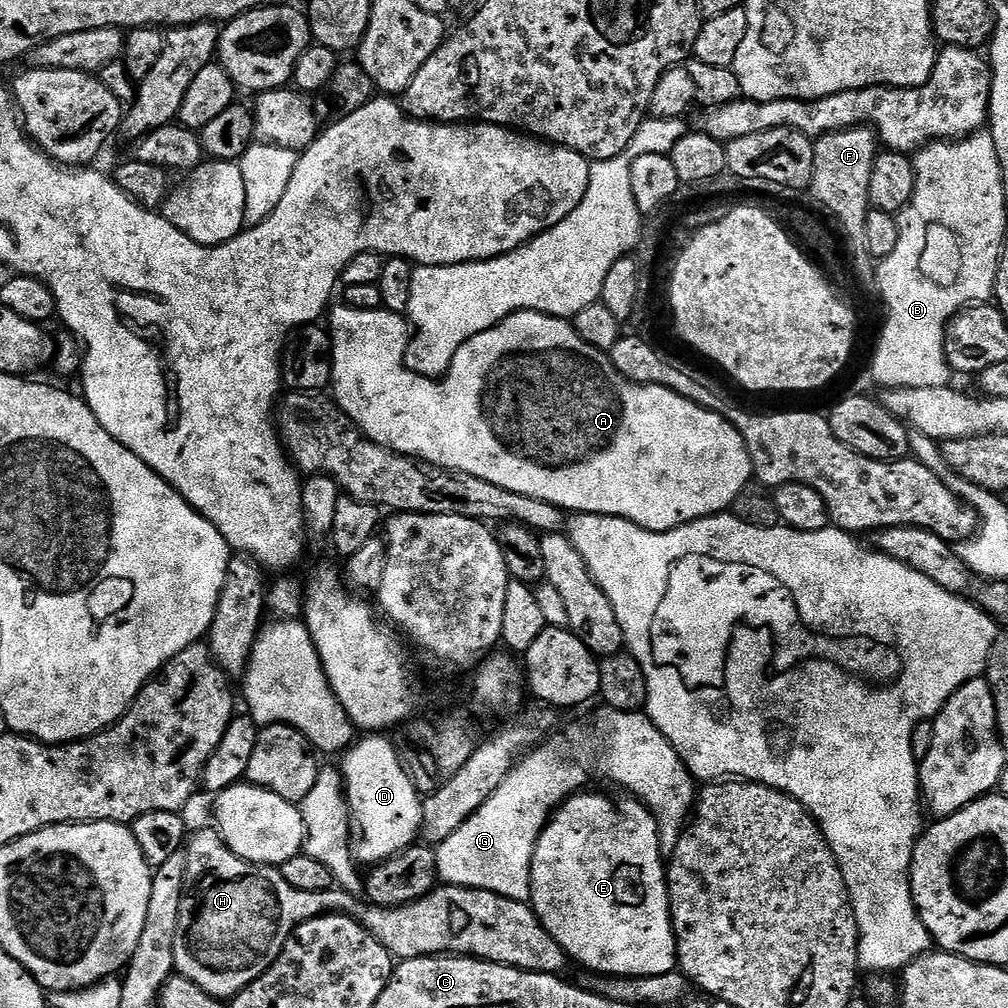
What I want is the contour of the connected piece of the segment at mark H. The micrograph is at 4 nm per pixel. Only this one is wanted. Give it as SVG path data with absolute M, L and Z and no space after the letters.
M215 827L204 828L201 832L193 831L186 840L186 851L183 853L184 865L186 866L186 874L184 875L184 897L182 898L182 910L178 914L178 930L174 938L174 962L176 963L175 971L179 975L185 976L190 982L194 982L194 986L200 986L206 994L210 994L214 998L227 1001L229 998L237 996L238 993L246 986L250 986L262 973L267 970L278 958L278 954L282 954L282 950L286 946L286 942L290 938L293 930L302 922L312 920L315 916L327 916L329 914L347 914L359 920L361 926L372 935L376 941L382 945L389 954L397 961L413 960L419 956L474 956L477 960L489 960L495 964L505 964L511 968L523 968L526 972L550 972L553 974L563 973L564 960L566 961L566 953L555 940L552 935L540 925L540 920L536 917L536 913L532 911L527 903L519 900L511 900L510 898L502 898L493 892L486 890L478 890L477 888L459 888L453 884L444 884L437 886L428 892L421 900L410 902L406 906L398 906L397 908L379 908L377 904L371 902L363 902L359 904L357 897L351 892L343 890L333 890L330 892L319 892L318 894L306 894L306 890L294 890L294 886L290 886L290 882L286 882L286 878L282 878L279 867L269 867L266 864L253 864L250 860L243 860L240 856L235 856L229 850L224 839L221 838L219 831Z

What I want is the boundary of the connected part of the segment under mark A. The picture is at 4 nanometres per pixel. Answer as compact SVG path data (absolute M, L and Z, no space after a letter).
M339 307L331 309L333 312L332 328L330 327L332 337L330 392L337 406L360 427L361 432L376 444L381 444L383 448L401 452L403 456L413 456L416 460L425 460L426 463L439 468L474 474L474 478L494 482L494 486L502 486L502 490L510 490L514 494L542 498L542 502L550 502L564 509L568 514L621 516L624 520L634 522L639 528L651 532L669 532L682 524L727 513L738 498L738 494L742 494L742 490L749 487L753 479L752 459L748 447L730 421L719 416L717 412L709 412L707 408L696 403L695 399L688 397L687 400L687 395L672 392L662 386L646 386L630 382L625 376L618 374L611 355L590 346L590 342L582 342L582 338L578 338L575 327L567 319L534 311L516 312L506 317L500 324L495 324L490 330L467 340L463 348L458 350L456 363L452 365L450 374L439 380L419 376L404 364L404 355L410 339L410 324L401 313Z

